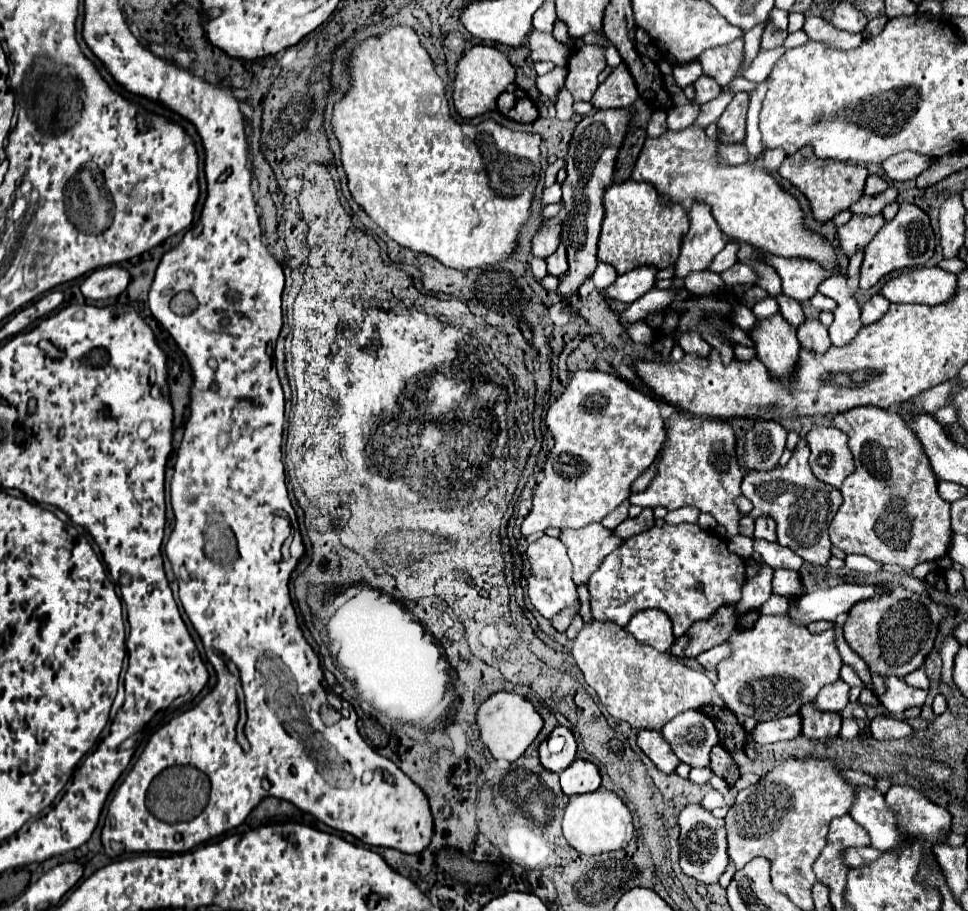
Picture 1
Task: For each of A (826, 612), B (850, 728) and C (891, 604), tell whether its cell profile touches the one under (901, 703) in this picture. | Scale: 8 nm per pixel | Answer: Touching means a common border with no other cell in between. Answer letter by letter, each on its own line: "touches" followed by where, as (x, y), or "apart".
A: apart
B: apart
C: touches (895, 676)

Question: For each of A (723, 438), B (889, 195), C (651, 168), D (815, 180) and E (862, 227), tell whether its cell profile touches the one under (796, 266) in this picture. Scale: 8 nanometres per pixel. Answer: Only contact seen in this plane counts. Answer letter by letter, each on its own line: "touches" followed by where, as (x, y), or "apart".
A: apart
B: apart
C: touches (800, 258)
D: apart
E: apart

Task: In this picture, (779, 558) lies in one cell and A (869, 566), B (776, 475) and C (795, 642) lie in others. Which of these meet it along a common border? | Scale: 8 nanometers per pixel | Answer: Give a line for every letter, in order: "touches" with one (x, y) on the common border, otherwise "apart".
A: apart
B: touches (791, 550)
C: apart

